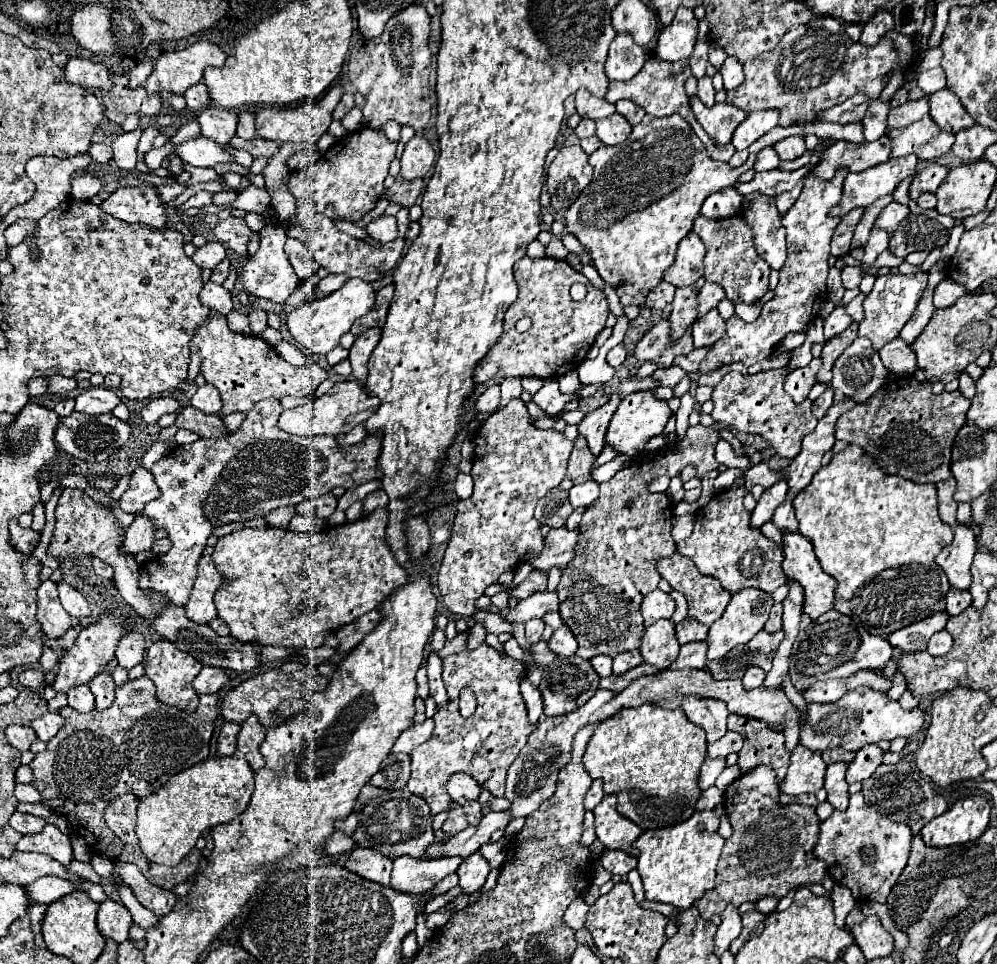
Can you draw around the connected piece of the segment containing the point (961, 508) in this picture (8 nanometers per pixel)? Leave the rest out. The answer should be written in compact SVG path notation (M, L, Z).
M958 503L958 509L957 509L957 520L962 520L965 522L965 524L972 526L972 529L975 533L976 541L978 541L978 531L980 530L980 527L973 523L971 518L971 507L969 503Z

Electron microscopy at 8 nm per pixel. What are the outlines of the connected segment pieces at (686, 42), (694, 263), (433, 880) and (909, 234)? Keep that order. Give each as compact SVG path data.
M680 7L676 11L672 25L660 31L656 53L664 61L688 59L694 51L696 35L698 35L698 21L694 17L694 11L688 7Z
M690 231L680 241L674 263L664 271L664 281L676 287L686 287L696 283L704 275L704 265L702 265L704 255L706 255L706 247L702 239L694 231Z
M398 857L394 859L392 881L390 885L402 893L420 895L430 891L440 879L454 873L462 863L460 857L442 857L442 859L414 859Z
M916 207L908 213L900 229L892 233L888 249L900 259L906 259L906 255L914 251L932 251L946 245L952 227L952 217L940 215L936 209Z

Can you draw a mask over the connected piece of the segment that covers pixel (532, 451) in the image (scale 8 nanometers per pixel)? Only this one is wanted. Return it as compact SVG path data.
M522 399L510 401L504 409L492 413L476 433L476 449L474 449L474 493L470 499L458 503L458 513L452 527L452 539L444 553L444 561L438 575L438 589L442 595L442 603L448 611L470 617L474 615L476 599L484 593L484 589L498 581L498 575L504 571L516 569L530 551L540 553L544 539L540 535L540 523L534 519L534 509L538 499L542 499L550 489L558 487L566 475L568 457L572 453L574 441L568 441L562 431L542 431L530 423L530 415Z

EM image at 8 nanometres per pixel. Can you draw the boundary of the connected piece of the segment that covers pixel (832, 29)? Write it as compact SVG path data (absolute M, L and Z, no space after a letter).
M814 17L812 21L790 29L780 39L776 49L762 53L760 57L752 59L752 61L746 61L744 63L746 79L740 87L728 91L726 103L740 107L742 111L776 109L780 113L780 119L778 119L780 127L794 125L796 121L816 123L818 113L838 105L840 101L846 101L848 97L852 97L856 93L866 93L868 97L878 99L878 95L886 87L884 73L892 73L892 69L896 69L896 65L898 65L898 61L896 61L896 49L892 49L892 41L880 41L874 47L866 47L860 43L854 43L848 37L842 21L832 19L832 17Z

